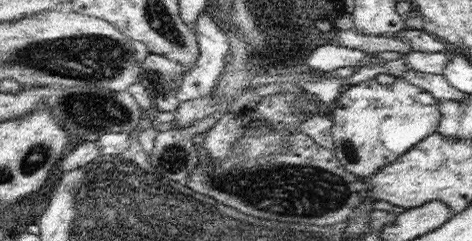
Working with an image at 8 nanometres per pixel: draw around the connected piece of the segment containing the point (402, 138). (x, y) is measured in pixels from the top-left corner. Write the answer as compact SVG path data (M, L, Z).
M401 76L396 77L390 86L380 84L376 79L352 85L341 93L335 102L327 112L332 120L334 152L338 161L357 177L369 177L373 173L378 173L380 167L396 161L417 143L436 133L441 118L439 100L429 91L416 87Z

